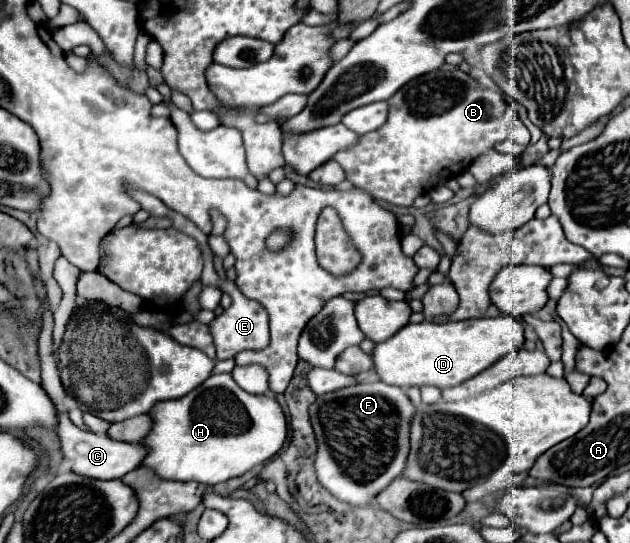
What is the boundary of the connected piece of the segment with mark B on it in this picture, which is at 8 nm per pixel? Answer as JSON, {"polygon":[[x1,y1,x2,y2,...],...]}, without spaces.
{"polygon":[[458,69,458,71,432,71,432,73,426,73,426,75,422,75,422,77,416,77,416,79,412,79,410,83,406,83,398,93,394,93,394,97,388,99,388,105,390,105,390,113,388,113,386,123,384,123,380,129,362,135,362,137,358,139,358,145,354,145,354,149,346,149,346,151,342,151,342,153,336,153,336,157,334,157,334,159,342,165,346,179,348,179,354,187,366,189,376,201,382,199,382,201,388,201,388,203,392,203,392,205,410,207,418,195,422,195,422,193,426,193,426,191,430,189,430,187,426,187,428,183,432,183,436,177,456,177,456,175,460,175,462,171,466,171,466,169,470,167,470,163,472,163,478,155,482,155,486,149,494,147,494,143,512,139,512,141,516,141,516,143,520,143,520,145,528,145,528,141,530,141,528,129,526,129,524,123,518,119,518,113,516,113,516,111,510,113,512,107,506,103,506,99,504,99,500,93,496,93,496,91,490,91,490,89,480,87,468,73,464,73,464,71,460,71,460,69]]}

